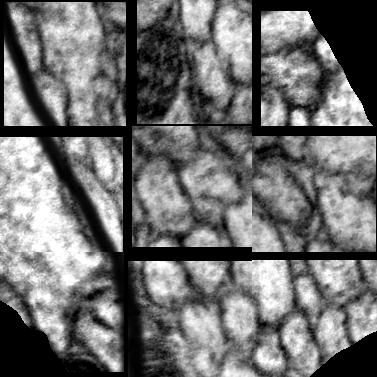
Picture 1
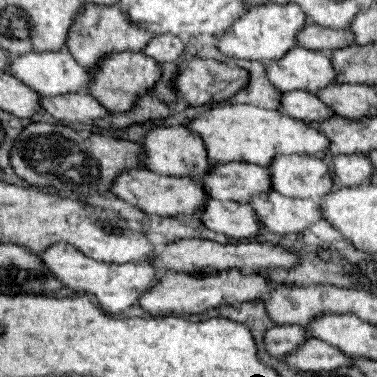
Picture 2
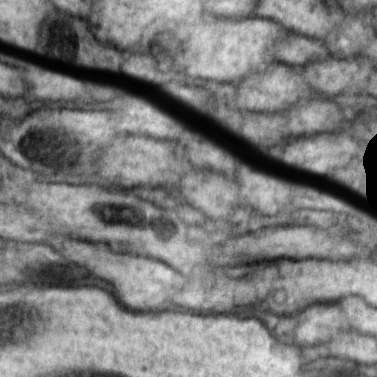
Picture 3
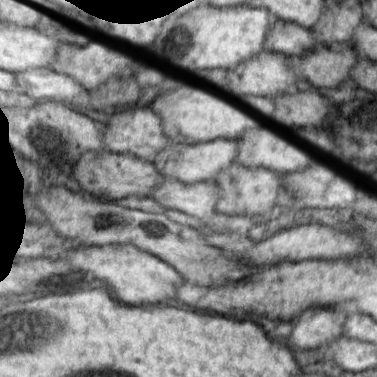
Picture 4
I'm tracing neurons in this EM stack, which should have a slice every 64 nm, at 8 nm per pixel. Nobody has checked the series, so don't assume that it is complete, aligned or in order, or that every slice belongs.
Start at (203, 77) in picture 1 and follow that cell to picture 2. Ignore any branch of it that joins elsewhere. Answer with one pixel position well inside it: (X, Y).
(75, 108)

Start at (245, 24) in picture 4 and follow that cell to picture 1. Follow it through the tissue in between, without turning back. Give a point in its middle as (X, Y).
(355, 224)

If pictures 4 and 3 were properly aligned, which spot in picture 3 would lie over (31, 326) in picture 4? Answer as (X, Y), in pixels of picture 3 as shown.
(31, 321)

